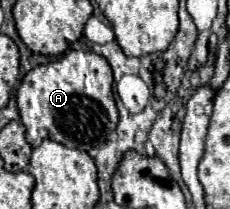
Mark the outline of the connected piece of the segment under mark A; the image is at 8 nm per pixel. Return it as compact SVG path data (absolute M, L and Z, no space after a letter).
M70 49L58 61L38 65L26 73L18 87L16 101L30 147L38 147L44 139L52 139L78 151L90 151L112 139L118 123L112 81L108 61L94 51L82 49Z

